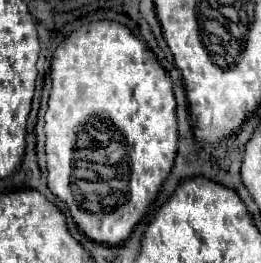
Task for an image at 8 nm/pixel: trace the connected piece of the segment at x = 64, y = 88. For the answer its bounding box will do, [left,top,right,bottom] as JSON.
[45,20,177,246]

